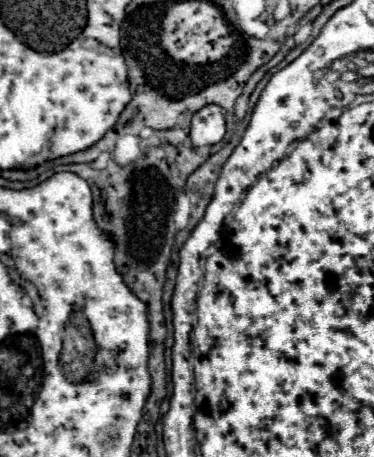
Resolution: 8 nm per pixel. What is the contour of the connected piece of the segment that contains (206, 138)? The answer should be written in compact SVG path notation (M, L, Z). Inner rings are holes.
M208 104L192 116L190 142L194 148L218 144L224 138L224 132L224 114L220 106Z

